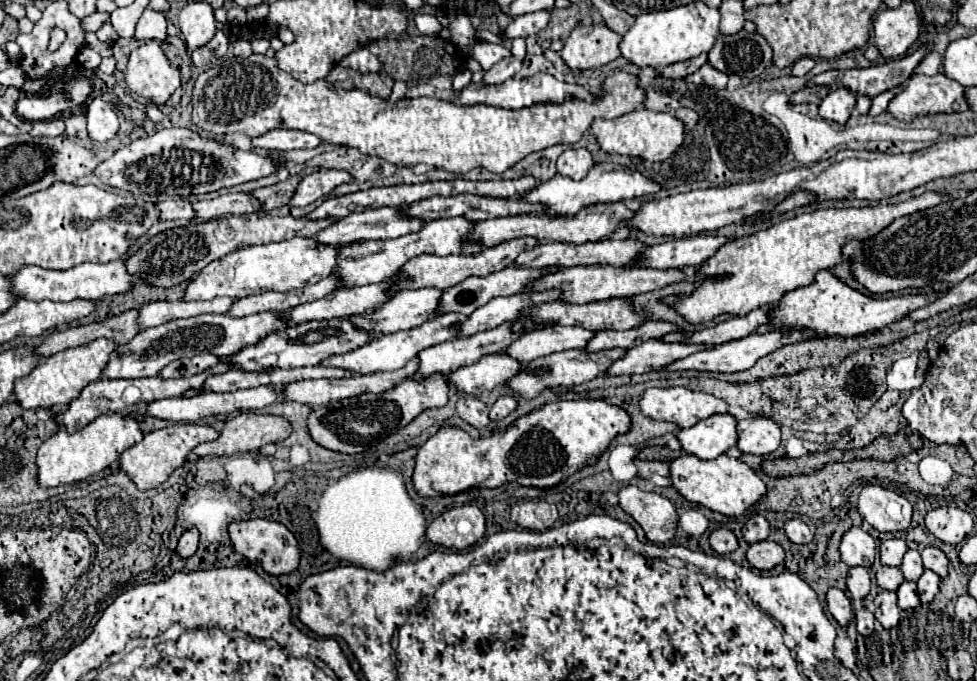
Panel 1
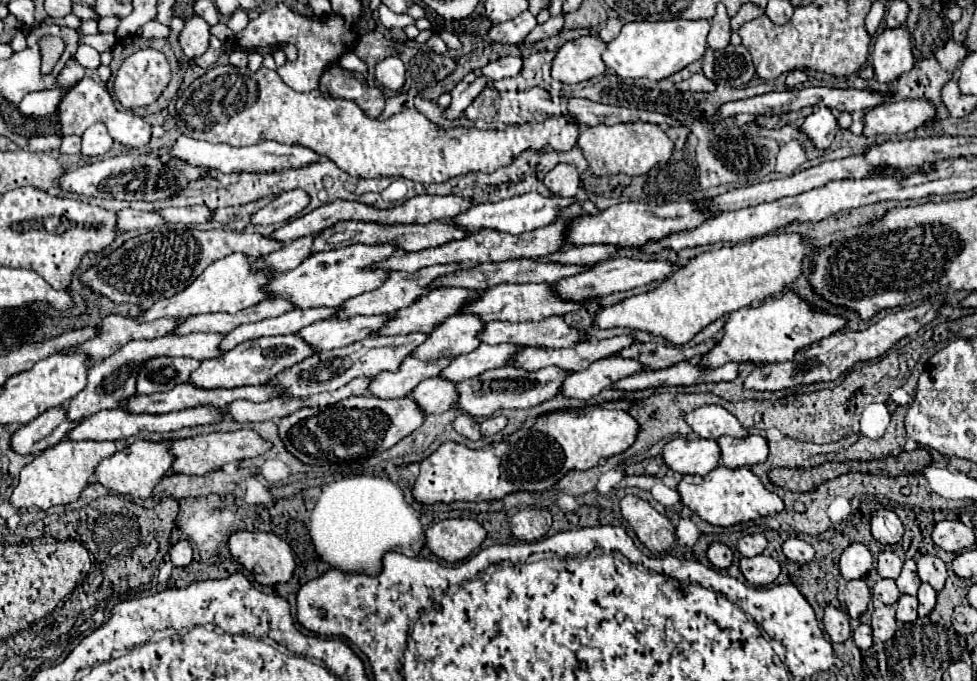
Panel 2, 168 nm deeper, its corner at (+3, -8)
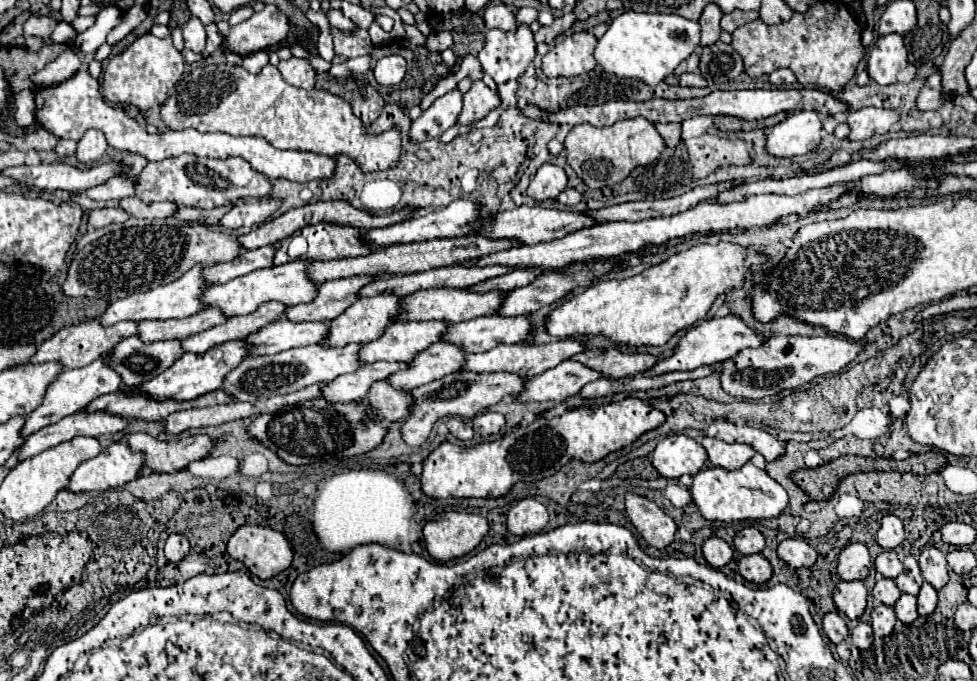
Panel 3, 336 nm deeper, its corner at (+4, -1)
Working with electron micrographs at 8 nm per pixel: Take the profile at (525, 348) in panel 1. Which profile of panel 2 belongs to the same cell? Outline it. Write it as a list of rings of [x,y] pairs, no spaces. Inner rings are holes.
[[[481,344],[473,352],[457,356],[447,366],[447,370],[443,370],[441,376],[443,378],[451,378],[455,382],[469,380],[469,378],[475,378],[475,376],[483,374],[485,370],[503,368],[503,366],[511,364],[519,350],[523,350],[523,346],[515,346],[515,344],[503,344],[503,346]]]

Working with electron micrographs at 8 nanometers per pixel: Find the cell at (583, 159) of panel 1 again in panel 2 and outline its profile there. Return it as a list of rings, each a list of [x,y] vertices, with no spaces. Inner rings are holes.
[[[557,164],[543,182],[551,190],[551,194],[559,196],[575,196],[581,188],[581,178],[573,164]]]

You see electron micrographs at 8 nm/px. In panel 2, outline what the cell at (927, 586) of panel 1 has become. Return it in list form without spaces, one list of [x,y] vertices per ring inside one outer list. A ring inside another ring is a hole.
[[[921,584],[921,586],[919,586],[919,592],[917,592],[919,616],[927,616],[927,614],[933,610],[933,606],[935,606],[935,596],[937,596],[937,592],[935,592],[931,586],[927,586],[927,584]]]

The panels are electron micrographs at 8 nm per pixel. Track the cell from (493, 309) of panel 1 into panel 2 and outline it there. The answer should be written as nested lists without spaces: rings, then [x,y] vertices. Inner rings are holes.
[[[457,314],[455,318],[447,318],[443,326],[431,332],[431,338],[415,350],[413,356],[431,360],[441,356],[459,356],[475,350],[481,344],[481,330],[485,322],[477,314]]]

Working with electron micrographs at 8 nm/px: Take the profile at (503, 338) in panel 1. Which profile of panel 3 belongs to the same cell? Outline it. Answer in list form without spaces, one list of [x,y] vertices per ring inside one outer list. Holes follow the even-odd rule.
[[[406,363],[362,365],[354,373],[340,375],[334,381],[322,385],[320,397],[324,397],[328,403],[352,403],[356,399],[362,399],[374,381],[382,381],[386,379],[386,375],[392,375],[402,367],[406,367]]]

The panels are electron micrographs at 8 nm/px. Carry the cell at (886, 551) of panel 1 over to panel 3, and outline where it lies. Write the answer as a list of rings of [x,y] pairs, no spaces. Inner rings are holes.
[[[894,551],[880,553],[874,561],[874,567],[882,577],[890,577],[890,579],[896,579],[902,573],[902,563]]]

